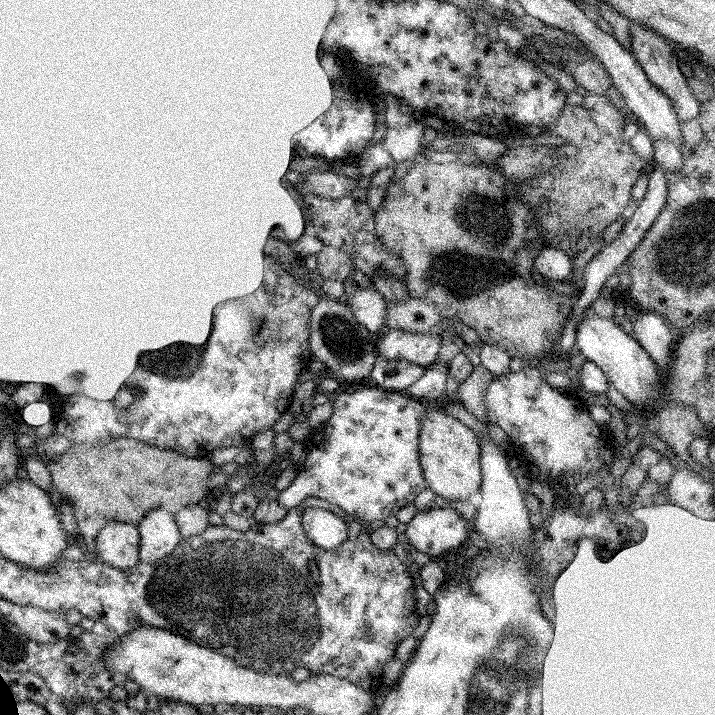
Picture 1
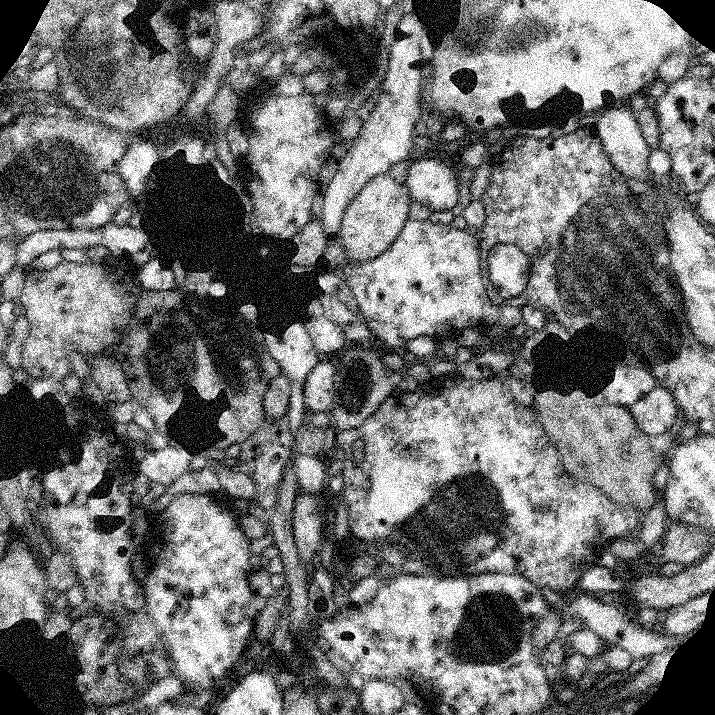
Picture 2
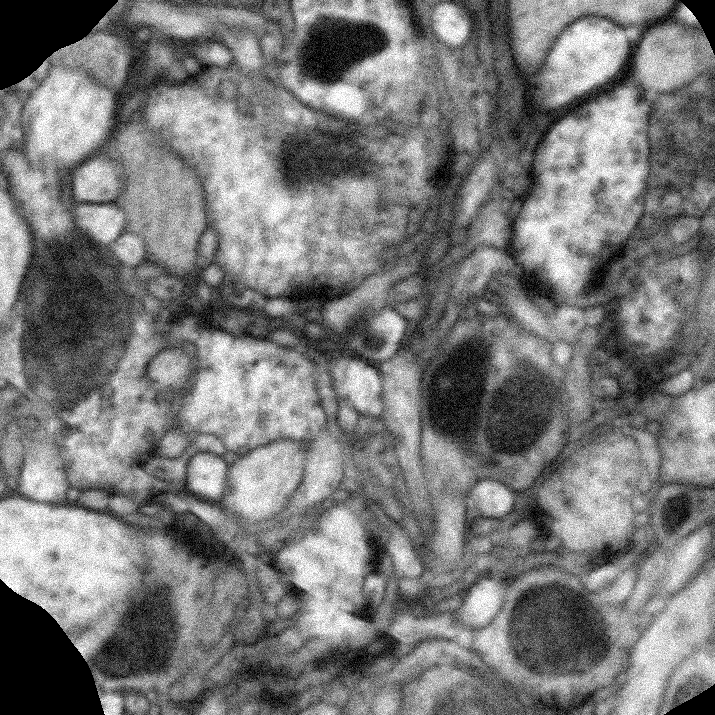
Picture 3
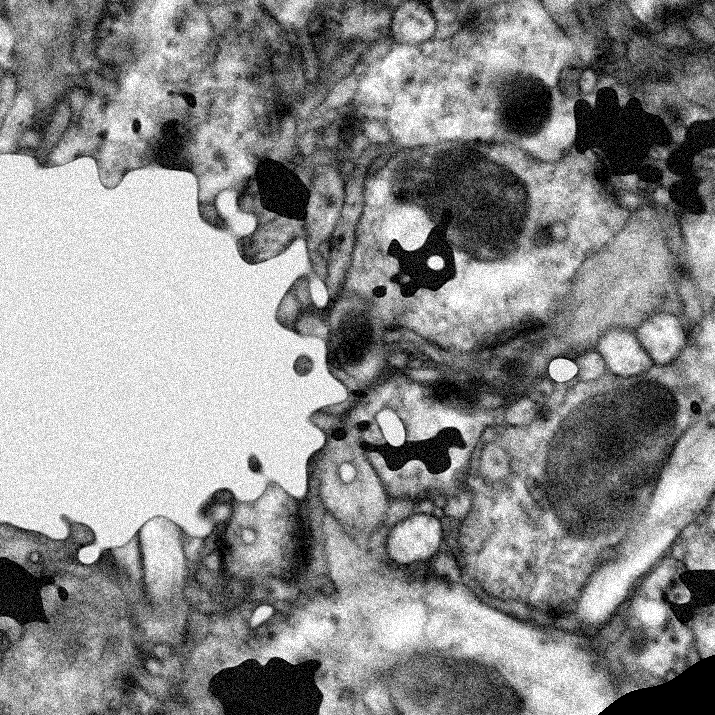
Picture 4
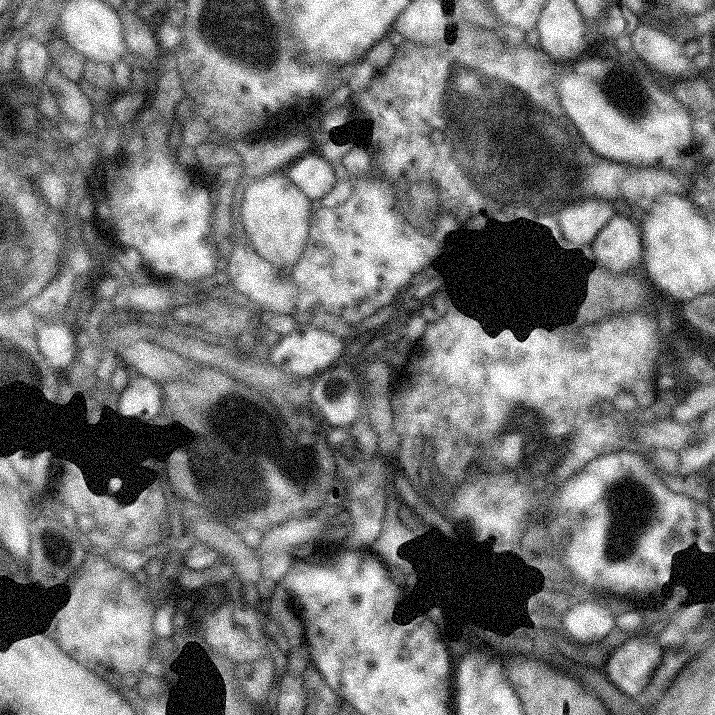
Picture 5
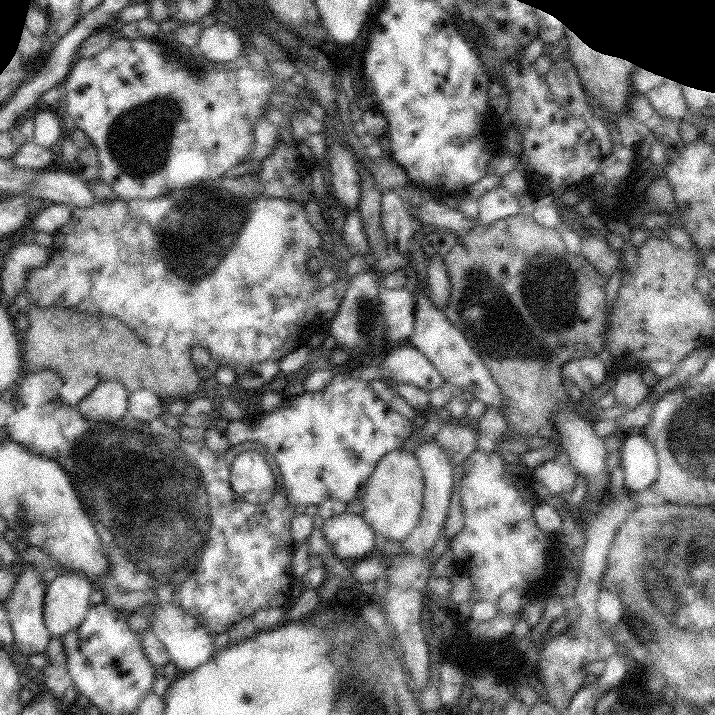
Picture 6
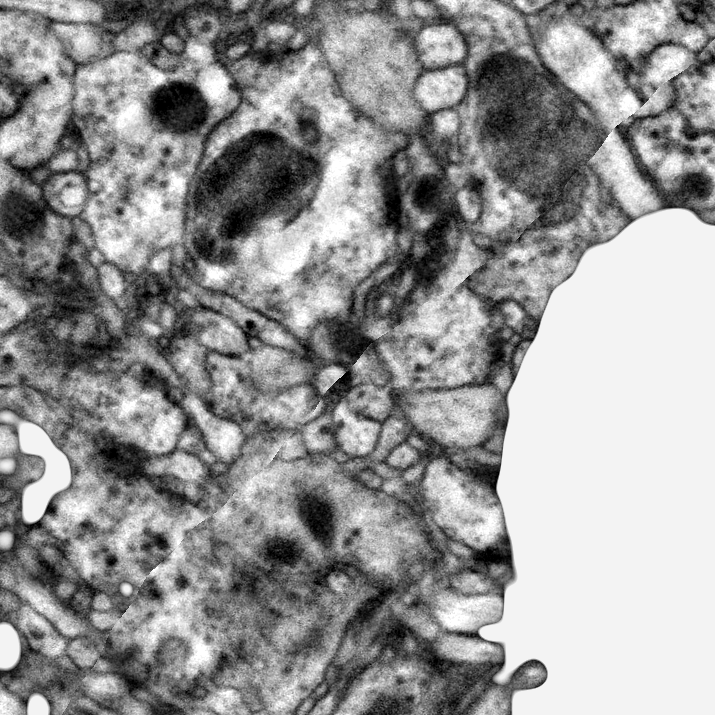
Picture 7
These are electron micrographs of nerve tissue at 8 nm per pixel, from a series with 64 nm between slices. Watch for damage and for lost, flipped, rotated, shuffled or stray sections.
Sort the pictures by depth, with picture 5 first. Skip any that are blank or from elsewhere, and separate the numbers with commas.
5, 3, 6, 2, 1, 4, 7

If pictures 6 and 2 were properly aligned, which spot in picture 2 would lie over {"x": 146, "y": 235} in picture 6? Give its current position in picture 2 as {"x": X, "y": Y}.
{"x": 509, "y": 537}

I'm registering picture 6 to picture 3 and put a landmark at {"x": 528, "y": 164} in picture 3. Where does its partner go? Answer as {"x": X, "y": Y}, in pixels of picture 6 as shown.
{"x": 368, "y": 104}

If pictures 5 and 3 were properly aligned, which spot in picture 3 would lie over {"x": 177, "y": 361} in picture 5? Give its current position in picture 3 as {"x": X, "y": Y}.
{"x": 436, "y": 488}

